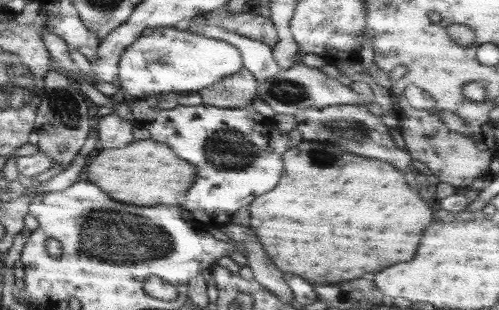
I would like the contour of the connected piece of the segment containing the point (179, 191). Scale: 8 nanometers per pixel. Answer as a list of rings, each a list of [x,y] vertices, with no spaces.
[[[135,140],[124,148],[100,149],[87,165],[83,170],[84,180],[96,184],[114,202],[132,206],[182,204],[184,192],[194,180],[190,164],[176,158],[164,144],[152,140]]]

